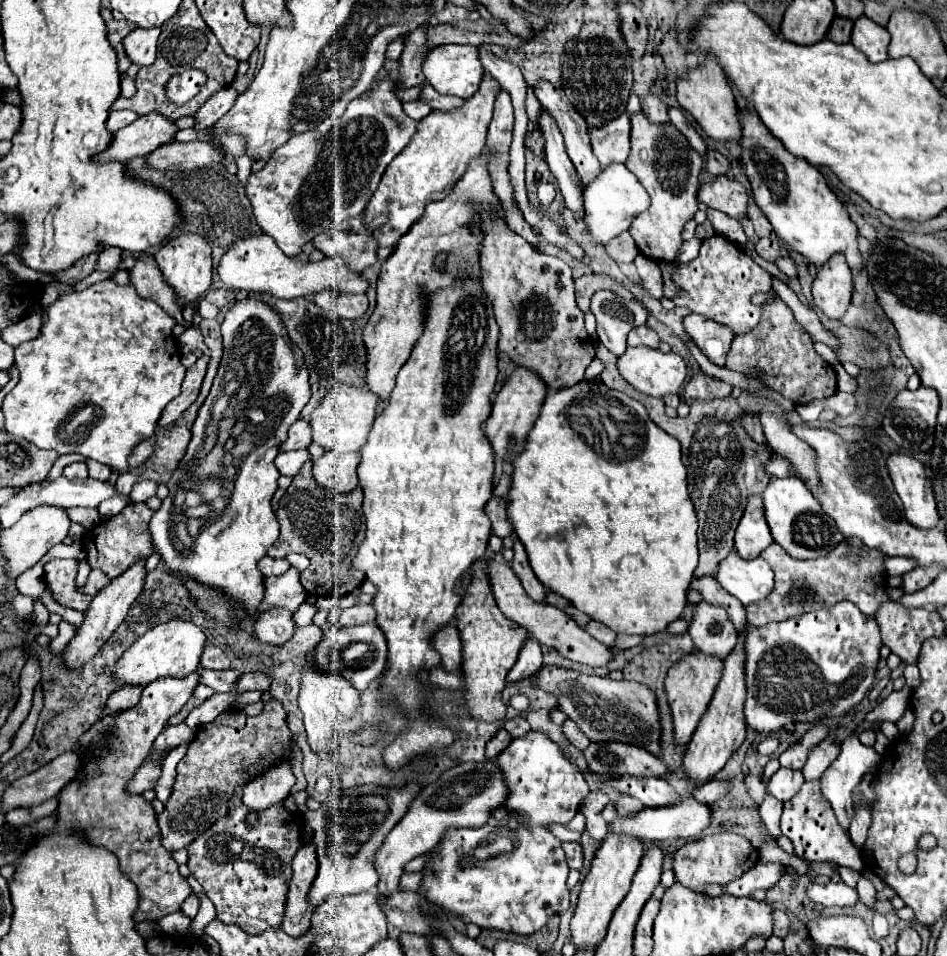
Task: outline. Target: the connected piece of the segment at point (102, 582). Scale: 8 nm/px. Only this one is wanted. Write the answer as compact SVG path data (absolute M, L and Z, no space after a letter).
M91 570L87 582L85 582L85 588L83 588L83 594L87 596L97 596L111 580L101 572L101 570Z

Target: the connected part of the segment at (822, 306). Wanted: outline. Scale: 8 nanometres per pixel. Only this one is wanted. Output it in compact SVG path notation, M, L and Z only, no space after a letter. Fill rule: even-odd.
M835 254L821 270L817 270L813 282L813 300L815 306L827 318L843 318L849 308L853 294L853 278L851 270L841 254Z

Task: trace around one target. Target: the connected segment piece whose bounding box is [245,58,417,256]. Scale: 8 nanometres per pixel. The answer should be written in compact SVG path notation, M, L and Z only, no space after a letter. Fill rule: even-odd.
M385 58L385 70L387 76L379 82L379 86L375 90L365 92L357 100L349 102L347 110L343 112L343 116L337 118L337 122L329 132L309 130L303 134L295 134L293 138L289 138L285 146L281 146L273 154L273 158L267 160L261 172L251 174L245 194L253 204L257 224L265 234L275 238L277 246L287 256L299 256L303 244L311 242L315 234L327 230L335 220L347 220L359 216L365 210L369 198L373 196L385 168L415 136L417 122L403 112L403 104L397 98L397 88L403 88L401 62Z

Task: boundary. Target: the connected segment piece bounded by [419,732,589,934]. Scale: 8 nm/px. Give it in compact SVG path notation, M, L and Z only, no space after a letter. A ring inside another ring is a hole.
M527 732L525 736L521 738L513 738L511 744L493 760L505 780L505 788L507 788L507 810L509 810L509 816L503 818L503 820L495 820L495 818L489 818L485 826L479 826L479 828L461 828L461 830L449 830L449 834L439 842L439 852L427 862L425 870L423 870L423 882L421 882L421 888L419 892L425 894L431 902L435 902L437 906L441 906L443 910L449 910L449 912L455 912L461 916L461 920L465 924L479 924L481 928L497 928L497 930L505 930L505 932L515 932L515 934L533 934L537 930L541 930L545 924L547 924L547 918L551 914L561 914L569 908L569 888L567 888L567 878L569 874L569 866L567 866L566 856L563 848L561 848L561 842L559 838L553 836L553 832L549 830L549 824L567 824L571 818L573 818L579 811L579 805L581 800L589 794L589 784L585 782L583 774L571 764L571 762L565 762L561 750L557 748L555 742L551 742L545 734L541 732Z

